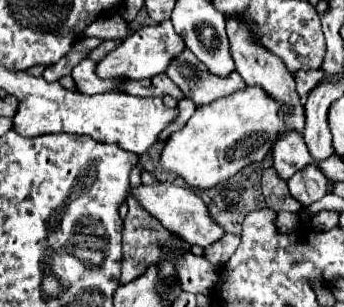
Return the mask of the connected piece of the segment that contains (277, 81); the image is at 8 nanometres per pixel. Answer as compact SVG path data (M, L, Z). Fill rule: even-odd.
M226 16L226 32L228 32L228 40L230 40L230 52L236 62L236 72L242 76L242 80L248 86L264 88L266 94L272 96L274 100L294 106L294 112L286 118L286 122L296 132L302 132L304 130L304 108L300 104L300 96L296 94L296 82L294 82L292 74L288 72L288 68L284 68L284 62L276 60L276 56L272 56L272 52L268 52L266 48L260 48L260 44L256 44L256 30L254 30L252 22L246 22L238 16Z

